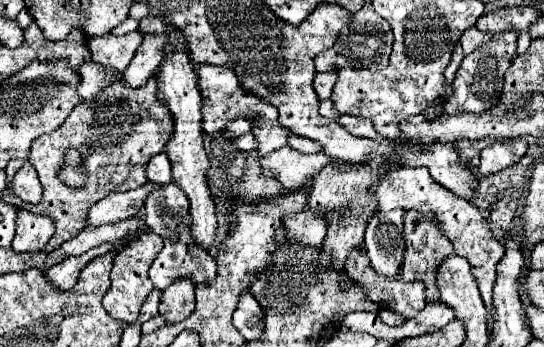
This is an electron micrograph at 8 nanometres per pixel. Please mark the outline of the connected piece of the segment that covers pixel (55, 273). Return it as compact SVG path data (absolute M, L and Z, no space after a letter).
M133 232L133 236L127 236L127 238L115 240L115 242L105 242L105 244L101 244L101 246L97 246L97 248L91 248L89 252L85 252L85 254L81 254L81 256L69 256L69 258L65 258L61 264L55 264L53 268L49 268L45 274L47 274L47 278L53 282L53 286L57 286L57 288L61 288L61 290L69 290L69 288L73 288L73 284L77 282L79 272L83 270L85 264L89 264L89 262L91 262L93 258L97 258L97 256L103 256L105 252L117 252L119 248L123 248L123 246L127 246L129 242L137 240L139 236L141 236L141 232Z

